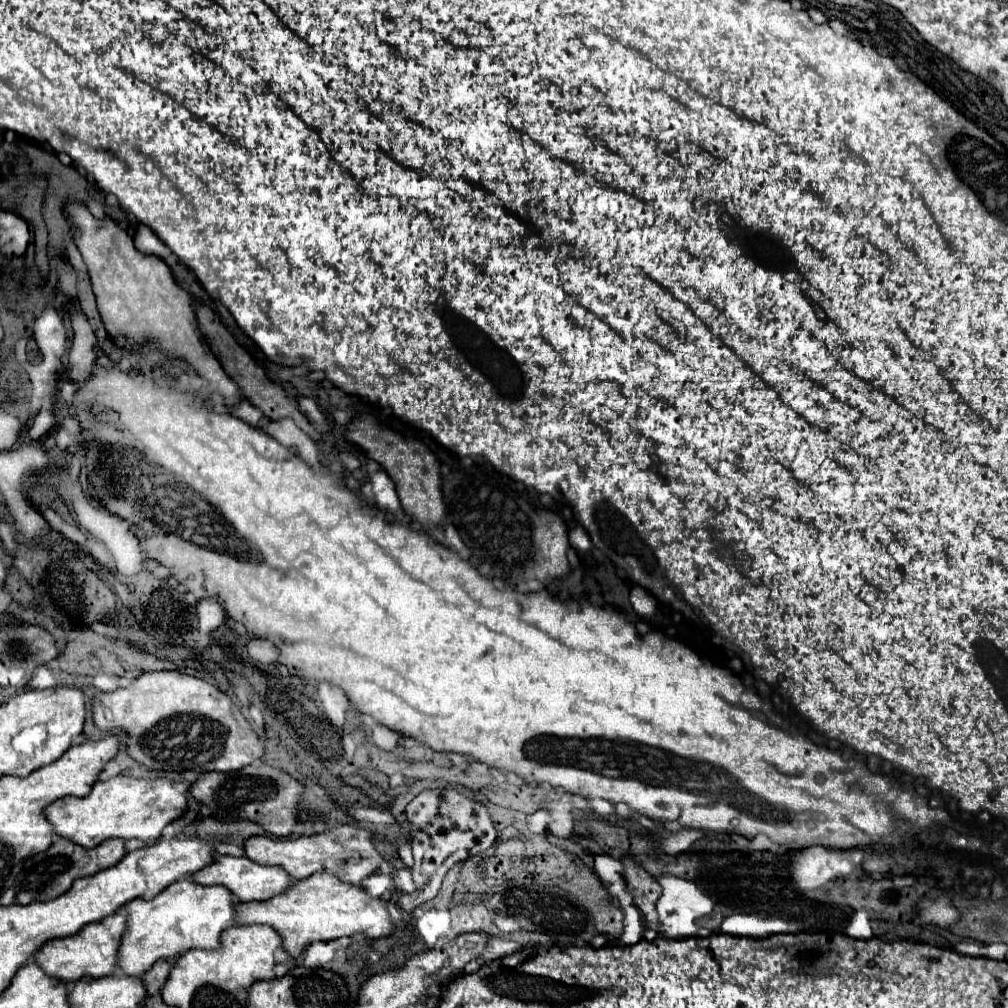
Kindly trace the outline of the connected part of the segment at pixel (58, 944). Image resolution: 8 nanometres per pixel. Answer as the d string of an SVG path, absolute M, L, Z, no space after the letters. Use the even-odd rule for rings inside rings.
M118 910L116 914L112 914L104 920L88 924L74 936L54 938L54 940L46 942L36 952L34 962L38 962L38 966L42 966L42 970L46 970L46 974L50 974L52 978L62 978L64 982L76 982L82 976L100 978L100 976L114 974L118 970L116 952L118 952L124 928L126 928L126 912Z

